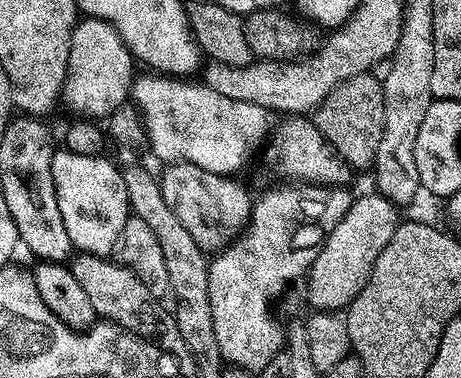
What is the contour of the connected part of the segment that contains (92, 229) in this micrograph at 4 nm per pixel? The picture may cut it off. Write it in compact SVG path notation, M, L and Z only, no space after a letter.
M66 150L56 151L51 169L57 190L57 206L65 218L65 230L71 239L72 249L94 256L110 257L115 243L129 215L127 191L123 173L107 161L106 155L86 156Z

